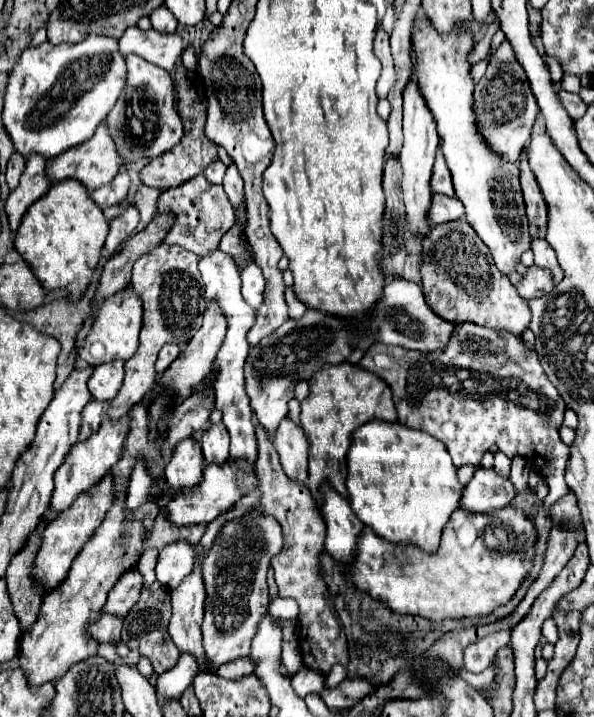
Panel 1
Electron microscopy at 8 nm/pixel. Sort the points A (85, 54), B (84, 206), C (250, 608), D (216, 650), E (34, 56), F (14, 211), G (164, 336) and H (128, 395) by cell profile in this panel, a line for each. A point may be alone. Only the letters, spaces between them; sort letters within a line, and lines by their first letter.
A E
B
C D
F
G H

